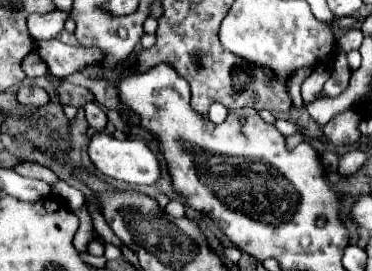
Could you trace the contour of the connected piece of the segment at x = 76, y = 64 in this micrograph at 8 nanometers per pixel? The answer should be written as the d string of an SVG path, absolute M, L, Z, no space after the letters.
M55 38L37 42L35 54L39 54L41 60L45 60L51 76L57 76L57 78L69 76L69 74L73 74L85 66L97 64L101 60L101 52L97 48L67 46Z

